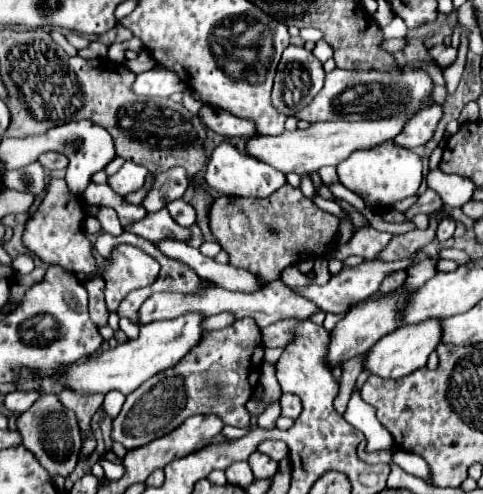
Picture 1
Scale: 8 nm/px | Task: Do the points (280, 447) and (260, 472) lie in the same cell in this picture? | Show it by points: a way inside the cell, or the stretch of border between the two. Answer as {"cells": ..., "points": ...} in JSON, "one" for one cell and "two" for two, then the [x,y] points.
{"cells":"two","points":[[256,451],[261,452],[261,454],[267,455],[269,458],[276,460],[278,463]]}

